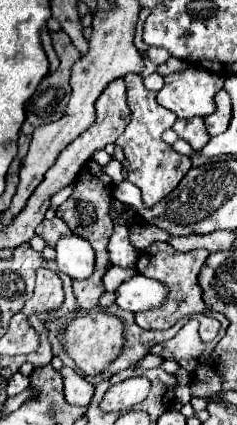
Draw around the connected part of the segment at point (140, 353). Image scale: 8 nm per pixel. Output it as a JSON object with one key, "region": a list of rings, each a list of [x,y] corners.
{"region":[[[115,303],[110,304],[108,308],[102,309],[98,307],[95,309],[100,311],[108,310],[108,312],[112,312],[112,314],[118,314],[118,316],[124,320],[124,328],[126,328],[128,332],[126,332],[126,350],[116,358],[116,362],[114,362],[106,372],[102,372],[100,376],[82,375],[85,380],[94,386],[104,380],[108,380],[113,374],[124,370],[124,368],[134,368],[146,354],[150,354],[150,348],[156,344],[154,332],[142,330],[142,328],[134,322],[134,314],[132,314],[132,312],[122,310]]]}

